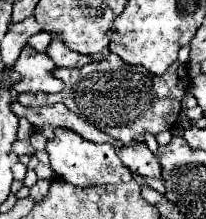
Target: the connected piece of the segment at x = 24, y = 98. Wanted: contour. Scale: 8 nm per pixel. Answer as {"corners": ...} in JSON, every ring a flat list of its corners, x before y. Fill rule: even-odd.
{"corners":[[110,53,104,61,88,63,78,69,54,69,54,75,64,81,62,93,22,93,16,97,18,103,26,107,64,103,70,111,86,117,86,121,94,123,104,133,110,133,122,145,144,143,146,133,158,135,160,131,172,129,182,109,180,103,190,87,186,63,174,61,174,65,170,65,170,69,162,77,154,77,140,65,130,65,114,53]]}

